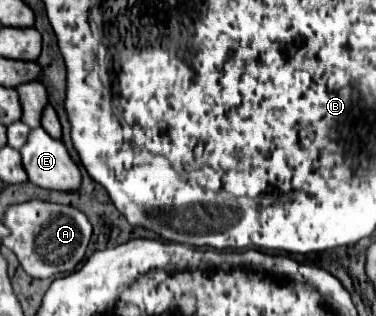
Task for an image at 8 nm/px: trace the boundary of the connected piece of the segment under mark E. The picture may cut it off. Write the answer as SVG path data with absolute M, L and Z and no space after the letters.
M33 128L19 150L23 168L33 184L51 190L79 188L79 168L61 140L51 138L43 128Z

